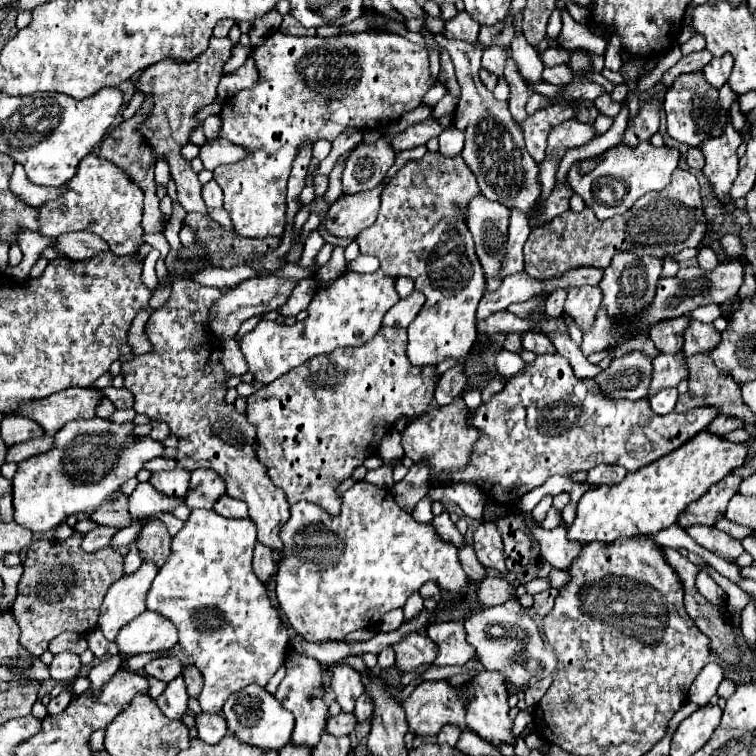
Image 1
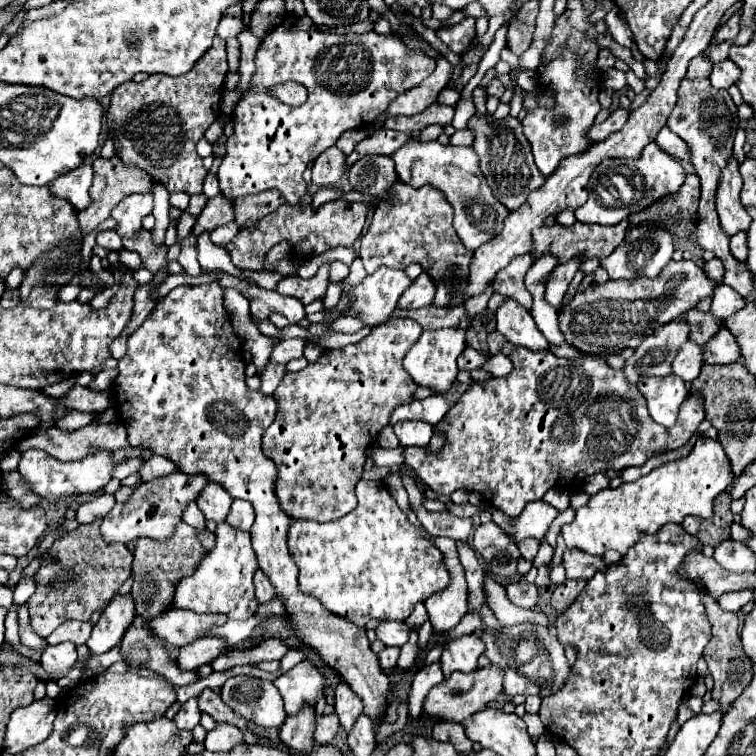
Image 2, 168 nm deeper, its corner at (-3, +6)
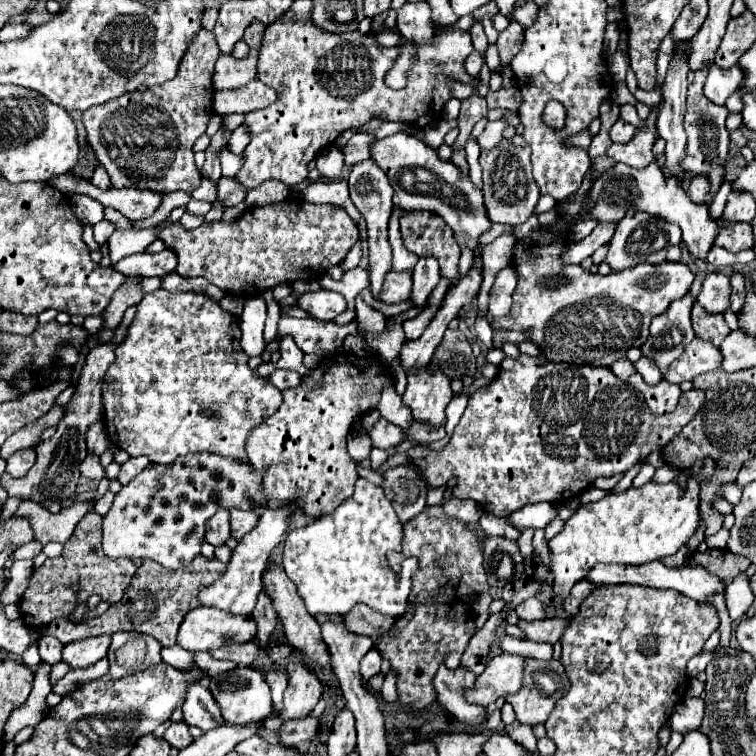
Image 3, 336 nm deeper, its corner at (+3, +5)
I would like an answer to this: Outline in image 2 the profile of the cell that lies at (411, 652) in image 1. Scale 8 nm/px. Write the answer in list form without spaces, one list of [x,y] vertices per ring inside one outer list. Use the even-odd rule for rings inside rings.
[[[383,621],[383,623],[379,623],[379,627],[375,631],[377,631],[377,637],[385,645],[403,647],[409,639],[409,627],[403,621]]]

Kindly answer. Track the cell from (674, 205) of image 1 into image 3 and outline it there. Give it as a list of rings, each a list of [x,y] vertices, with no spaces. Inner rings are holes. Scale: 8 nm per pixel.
[[[701,174],[701,176],[695,176],[695,178],[691,180],[691,184],[689,184],[689,190],[687,190],[689,198],[691,198],[695,204],[703,204],[707,192],[709,192],[709,178],[703,176],[703,174]]]

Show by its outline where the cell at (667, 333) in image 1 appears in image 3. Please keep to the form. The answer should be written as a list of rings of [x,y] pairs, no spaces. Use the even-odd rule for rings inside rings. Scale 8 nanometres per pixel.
[[[693,306],[693,314],[691,314],[691,320],[693,320],[693,330],[699,338],[705,338],[709,342],[713,342],[715,346],[719,346],[727,334],[731,332],[725,318],[721,314],[709,314],[705,310],[701,310],[701,306]]]

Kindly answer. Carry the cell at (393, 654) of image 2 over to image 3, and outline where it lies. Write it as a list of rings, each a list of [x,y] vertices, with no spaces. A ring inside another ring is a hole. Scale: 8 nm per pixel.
[[[369,650],[365,656],[363,656],[363,660],[361,660],[361,676],[363,676],[363,680],[369,680],[371,676],[375,676],[375,674],[379,674],[379,668],[381,668],[381,656],[377,656],[377,652],[375,650]]]

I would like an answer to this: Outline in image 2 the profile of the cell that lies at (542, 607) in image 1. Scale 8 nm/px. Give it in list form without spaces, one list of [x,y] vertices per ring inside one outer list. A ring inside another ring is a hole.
[[[567,579],[565,583],[557,585],[555,591],[553,591],[553,595],[551,595],[551,607],[553,607],[557,613],[563,611],[563,609],[583,591],[583,587],[585,587],[585,581],[583,581],[583,579],[575,579],[575,581]]]

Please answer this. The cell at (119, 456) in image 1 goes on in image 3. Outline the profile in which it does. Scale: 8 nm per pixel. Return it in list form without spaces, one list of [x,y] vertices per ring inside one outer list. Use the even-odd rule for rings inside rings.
[[[25,448],[25,450],[15,452],[15,454],[7,460],[7,472],[9,472],[13,478],[23,478],[33,464],[35,464],[35,450],[33,450],[33,448]]]

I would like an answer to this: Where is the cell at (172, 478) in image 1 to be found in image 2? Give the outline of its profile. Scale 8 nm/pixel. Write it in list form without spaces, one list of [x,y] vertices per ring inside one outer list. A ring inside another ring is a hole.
[[[153,455],[151,459],[145,461],[139,475],[141,475],[141,481],[153,481],[157,477],[167,477],[175,471],[179,471],[179,467],[173,461],[169,461],[167,457],[161,457],[161,455]]]

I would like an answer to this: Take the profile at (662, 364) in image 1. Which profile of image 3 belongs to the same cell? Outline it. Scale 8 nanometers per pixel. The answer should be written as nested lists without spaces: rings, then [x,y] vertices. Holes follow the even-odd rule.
[[[693,338],[691,344],[685,348],[685,352],[663,372],[663,378],[667,382],[679,384],[683,380],[693,380],[699,374],[721,368],[721,362],[723,356],[717,346],[713,346],[707,340]]]

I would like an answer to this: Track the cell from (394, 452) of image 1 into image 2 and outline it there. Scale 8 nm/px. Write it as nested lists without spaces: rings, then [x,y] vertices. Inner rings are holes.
[[[517,347],[511,355],[513,371],[505,377],[491,379],[489,383],[473,383],[461,399],[445,415],[447,443],[439,455],[427,455],[427,449],[403,447],[405,463],[431,487],[437,495],[449,497],[455,489],[481,493],[491,505],[505,515],[519,517],[527,503],[537,501],[551,487],[577,489],[583,479],[607,469],[625,469],[645,465],[651,457],[683,447],[705,419],[701,397],[691,393],[679,411],[673,429],[663,429],[647,413],[645,397],[633,385],[627,385],[621,371],[605,365],[599,357],[563,359],[549,349],[531,351]]]

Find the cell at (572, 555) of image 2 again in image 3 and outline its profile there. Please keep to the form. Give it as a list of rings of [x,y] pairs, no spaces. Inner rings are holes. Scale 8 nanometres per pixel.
[[[649,562],[649,564],[641,564],[641,566],[625,566],[625,564],[601,564],[601,566],[595,566],[591,572],[589,572],[589,580],[595,582],[595,584],[637,584],[637,586],[649,586],[649,588],[671,588],[671,590],[677,590],[693,600],[699,600],[699,602],[711,602],[715,608],[720,619],[720,626],[718,628],[720,632],[720,647],[728,647],[731,639],[731,624],[732,620],[729,617],[726,604],[725,604],[725,584],[709,574],[707,570],[703,570],[701,566],[695,566],[695,568],[669,568],[661,562]]]

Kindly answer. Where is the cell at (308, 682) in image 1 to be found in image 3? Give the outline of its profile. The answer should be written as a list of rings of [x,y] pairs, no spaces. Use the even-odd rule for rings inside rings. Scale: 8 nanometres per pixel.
[[[269,670],[265,672],[265,682],[271,688],[271,698],[273,698],[273,706],[281,706],[283,700],[283,692],[287,688],[287,674],[283,670]]]

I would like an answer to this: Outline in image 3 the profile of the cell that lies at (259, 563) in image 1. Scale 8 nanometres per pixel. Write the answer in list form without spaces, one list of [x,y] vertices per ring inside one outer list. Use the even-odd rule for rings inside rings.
[[[265,592],[259,594],[257,606],[253,610],[253,618],[255,618],[257,628],[259,628],[255,640],[263,648],[263,646],[267,646],[267,642],[269,642],[269,638],[271,638],[275,626],[277,626],[277,612],[275,612],[275,608],[273,608],[273,604],[271,604],[271,600]]]

